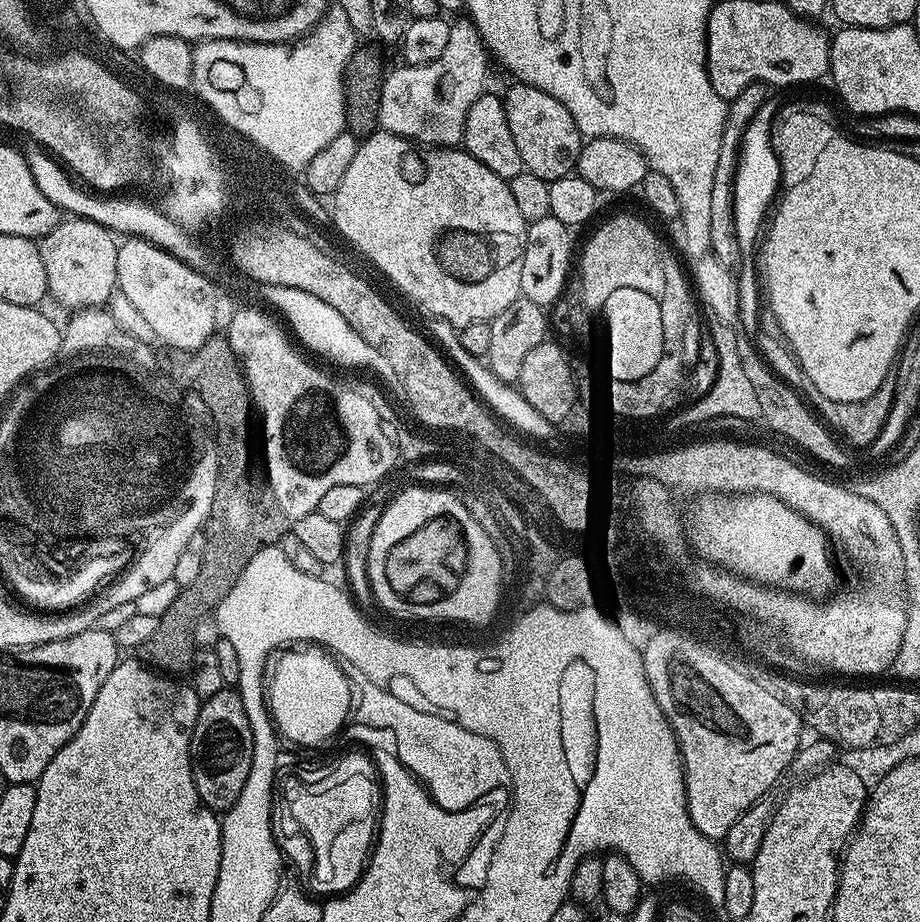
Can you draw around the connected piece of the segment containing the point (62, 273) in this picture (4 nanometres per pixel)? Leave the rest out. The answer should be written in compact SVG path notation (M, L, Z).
M64 218L50 230L50 234L39 237L42 266L46 266L48 296L58 303L65 304L69 310L107 305L110 290L116 286L116 250L118 240L112 232L98 222L79 218Z

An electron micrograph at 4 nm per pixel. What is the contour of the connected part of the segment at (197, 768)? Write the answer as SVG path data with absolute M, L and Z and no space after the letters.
M226 686L201 703L192 731L190 758L194 786L200 801L214 813L227 813L228 808L238 802L238 794L242 794L246 786L254 758L254 734L250 728L250 718L246 718L246 706L242 706L242 698L235 687Z

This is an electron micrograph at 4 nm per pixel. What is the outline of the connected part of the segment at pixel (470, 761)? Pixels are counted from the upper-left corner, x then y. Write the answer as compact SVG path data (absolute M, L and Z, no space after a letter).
M396 704L396 737L400 755L412 765L414 774L424 776L424 780L432 784L436 800L448 804L448 808L464 808L468 800L476 800L480 792L488 792L492 784L504 780L500 760L492 756L492 748L488 748L480 736L468 736L468 732L444 724L444 720L432 720L432 716L416 716L416 712L408 712L404 704Z

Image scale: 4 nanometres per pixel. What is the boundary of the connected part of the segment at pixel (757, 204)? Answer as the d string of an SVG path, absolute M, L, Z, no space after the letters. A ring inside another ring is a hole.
M766 102L760 107L758 114L754 114L744 135L744 142L740 146L740 164L736 167L734 184L734 218L740 250L744 254L748 254L755 244L757 247L762 236L762 229L766 224L766 217L777 199L780 188L780 167L772 149L773 123L774 111L772 112L771 103ZM764 215L766 215L765 220Z

